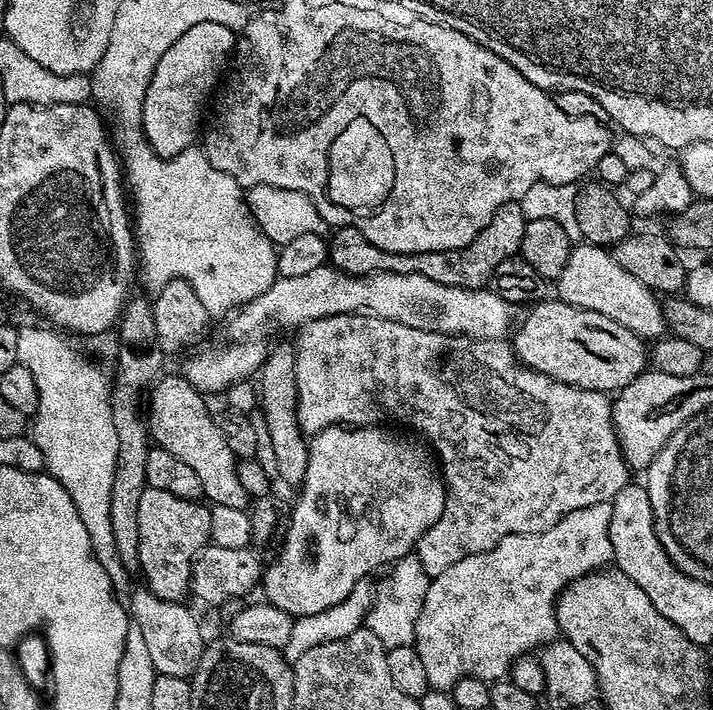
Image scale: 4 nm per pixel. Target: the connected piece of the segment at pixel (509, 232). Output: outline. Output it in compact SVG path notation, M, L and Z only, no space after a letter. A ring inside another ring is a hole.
M517 202L502 206L490 218L490 222L476 235L474 242L465 248L455 248L453 252L428 254L423 257L422 271L426 278L442 282L446 286L458 288L483 288L491 281L494 270L498 270L498 262L506 262L506 258L517 255L522 246L522 234L526 223L523 203Z

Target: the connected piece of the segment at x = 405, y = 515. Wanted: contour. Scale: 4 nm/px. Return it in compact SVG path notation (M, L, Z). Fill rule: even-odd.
M333 426L324 428L321 432L311 437L308 445L309 460L306 466L304 481L299 485L300 501L292 508L292 517L288 520L288 533L284 536L284 549L280 552L280 597L278 603L280 609L287 616L299 618L299 616L320 616L331 608L336 608L371 572L376 572L380 567L391 566L402 557L409 555L415 549L417 542L442 518L444 509L444 477L438 467L437 457L433 449L423 439L412 436L395 436L387 432L384 426Z

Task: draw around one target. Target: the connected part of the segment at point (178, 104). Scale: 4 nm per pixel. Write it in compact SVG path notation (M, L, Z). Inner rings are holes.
M204 22L202 26L194 26L162 54L162 62L154 70L154 78L144 99L144 133L148 145L162 157L177 156L197 143L198 122L200 122L200 104L204 104L204 96L208 96L208 88L216 80L216 72L220 72L220 64L224 64L224 52L228 52L228 44L232 44L232 36L224 32L224 26L218 22Z

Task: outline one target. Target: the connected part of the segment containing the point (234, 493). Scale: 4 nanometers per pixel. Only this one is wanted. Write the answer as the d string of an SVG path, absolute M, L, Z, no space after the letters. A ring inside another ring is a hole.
M161 375L150 389L146 400L146 419L151 439L159 447L170 450L174 458L191 466L202 481L203 499L218 506L238 506L247 509L250 504L242 482L238 480L238 458L226 446L217 417L212 417L205 397L183 375Z

